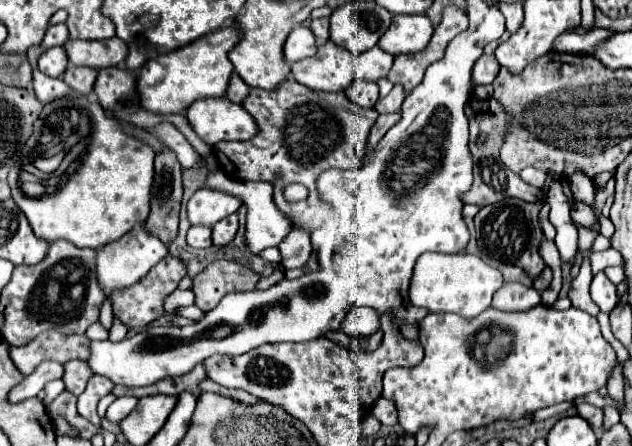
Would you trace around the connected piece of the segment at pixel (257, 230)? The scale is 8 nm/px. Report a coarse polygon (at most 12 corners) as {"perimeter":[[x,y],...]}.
{"perimeter":[[223,171],[201,187],[239,197],[247,207],[245,247],[277,247],[291,223],[273,203],[269,183],[229,179]]}

